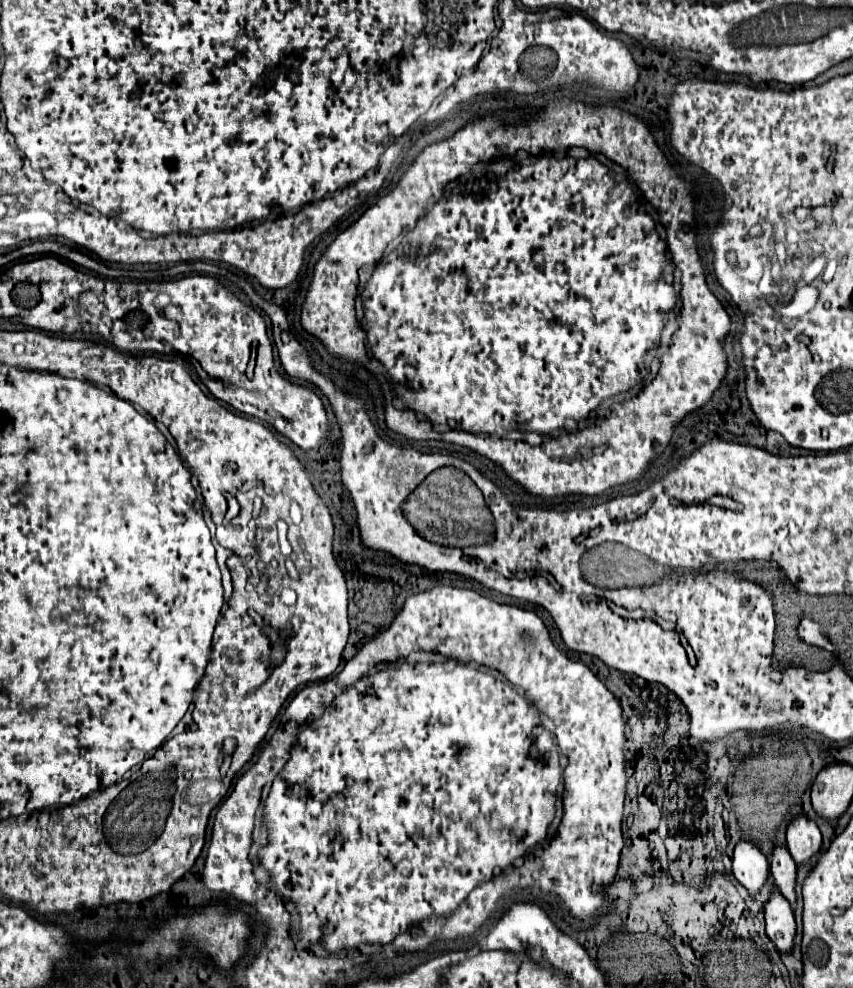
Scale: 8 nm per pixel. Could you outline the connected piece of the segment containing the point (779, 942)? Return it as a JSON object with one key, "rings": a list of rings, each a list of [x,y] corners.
{"rings":[[[778,889],[772,891],[770,901],[764,905],[764,913],[766,913],[766,935],[782,955],[790,953],[794,949],[796,921],[788,901],[784,901]]]}

